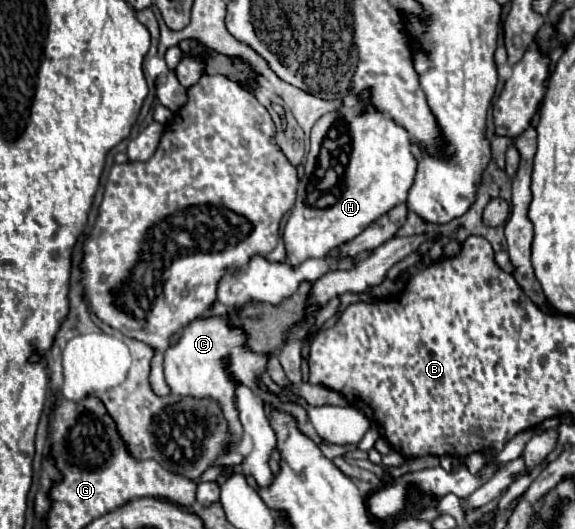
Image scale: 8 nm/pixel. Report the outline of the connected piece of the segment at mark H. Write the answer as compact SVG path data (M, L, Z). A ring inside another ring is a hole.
M368 92L362 94L362 98L354 108L342 106L336 112L324 114L312 128L310 134L312 146L306 156L304 178L300 180L296 204L284 228L284 244L288 252L288 262L292 266L298 266L306 258L328 256L336 246L358 236L368 224L386 214L390 208L394 208L400 202L406 202L408 190L416 174L412 138L392 118L376 110L366 110L366 102L368 102Z

